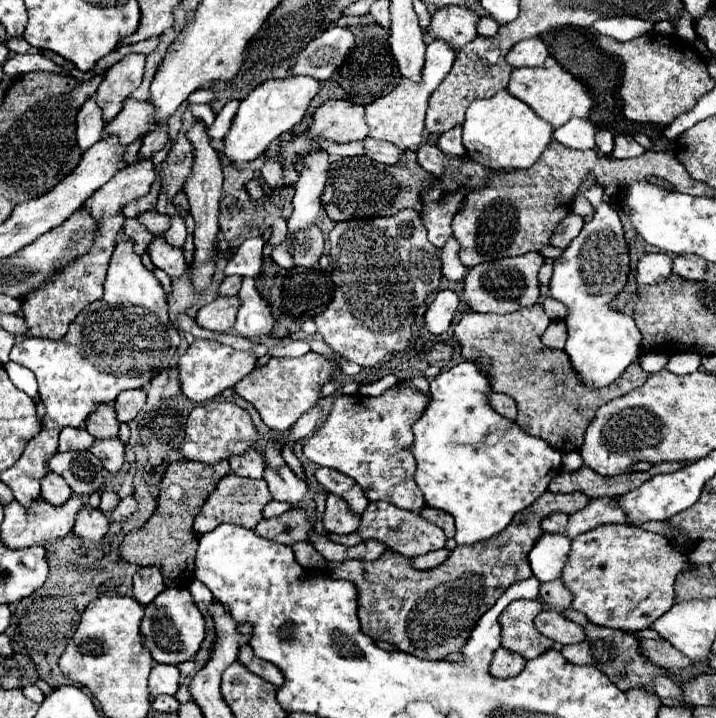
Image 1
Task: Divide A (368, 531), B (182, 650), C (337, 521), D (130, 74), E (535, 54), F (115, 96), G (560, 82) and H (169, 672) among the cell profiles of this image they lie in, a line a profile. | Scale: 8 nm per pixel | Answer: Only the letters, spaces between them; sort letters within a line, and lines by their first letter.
A
B
C
D F
E
G
H

